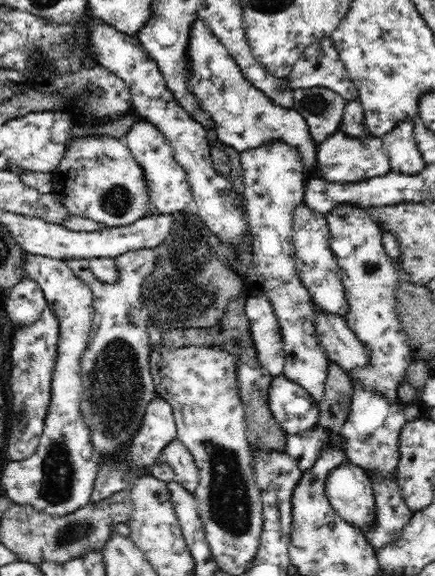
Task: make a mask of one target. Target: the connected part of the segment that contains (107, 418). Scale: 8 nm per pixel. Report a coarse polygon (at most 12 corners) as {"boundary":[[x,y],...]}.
{"boundary":[[155,249],[115,258],[93,295],[80,413],[96,464],[122,464],[156,398],[141,303]]}

